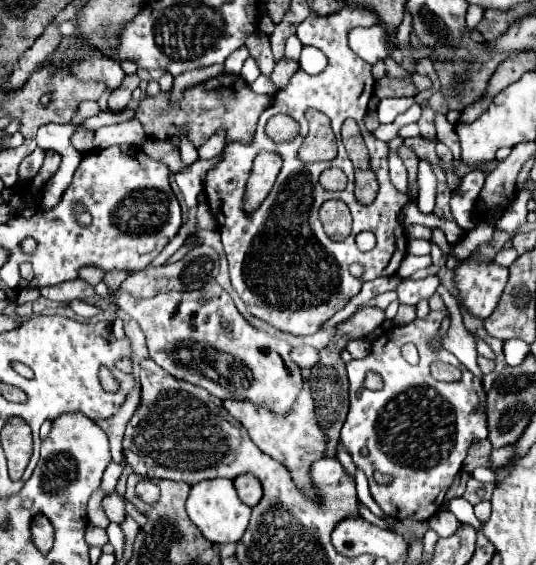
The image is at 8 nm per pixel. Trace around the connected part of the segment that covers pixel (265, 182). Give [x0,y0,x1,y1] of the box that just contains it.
[245,151,281,211]

